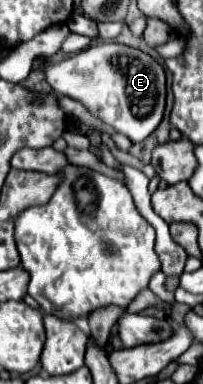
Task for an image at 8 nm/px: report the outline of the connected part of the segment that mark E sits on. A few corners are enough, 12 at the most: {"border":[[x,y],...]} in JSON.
{"border":[[122,43],[48,59],[46,81],[144,141],[162,121],[166,73]]}

